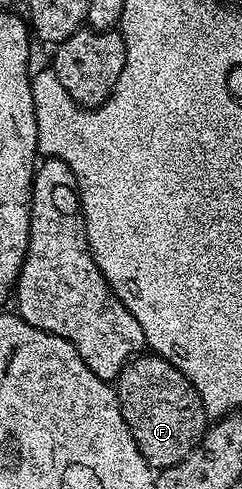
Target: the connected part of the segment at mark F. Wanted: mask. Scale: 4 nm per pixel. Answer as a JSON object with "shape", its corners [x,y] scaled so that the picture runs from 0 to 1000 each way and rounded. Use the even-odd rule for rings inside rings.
{"shape":[[[595,720],[537,734],[496,767],[471,775],[471,796],[496,818],[504,851],[554,892],[554,908],[570,908],[570,924],[587,924],[632,963],[657,965],[736,949],[769,933],[785,933],[793,918],[843,898],[843,881],[860,877],[868,857],[843,840],[835,818],[777,771],[736,761],[736,753],[719,753],[719,744],[686,734],[624,720]]]}

